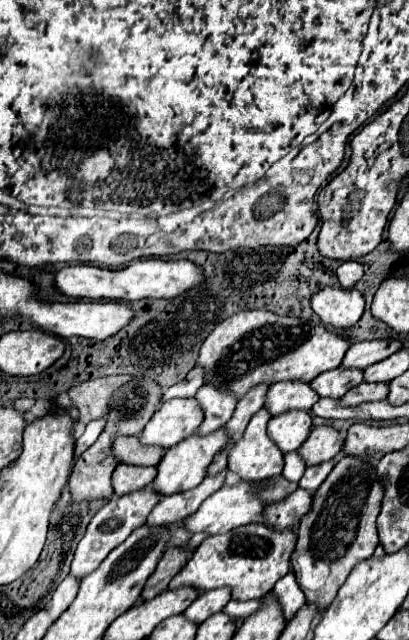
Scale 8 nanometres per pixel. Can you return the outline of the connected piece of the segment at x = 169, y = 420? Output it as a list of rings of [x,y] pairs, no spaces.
[[[195,398],[169,400],[155,410],[153,418],[143,428],[139,442],[145,446],[161,446],[169,450],[177,442],[195,434],[203,422],[203,412]]]

